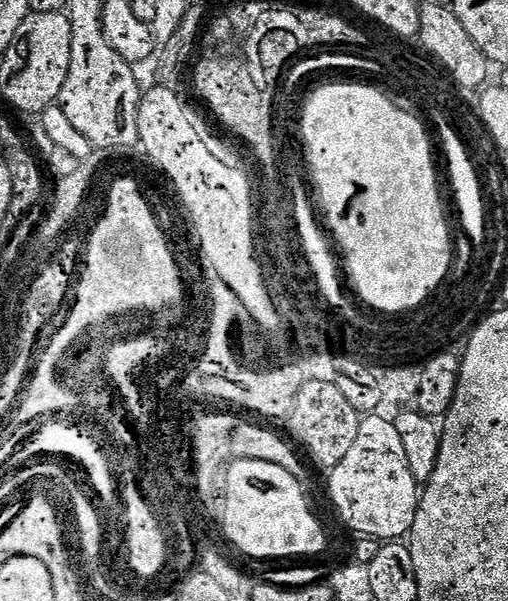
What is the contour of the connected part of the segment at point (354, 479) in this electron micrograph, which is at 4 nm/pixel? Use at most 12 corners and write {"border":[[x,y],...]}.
{"border":[[361,420],[327,474],[353,534],[396,543],[422,493],[395,420]]}

